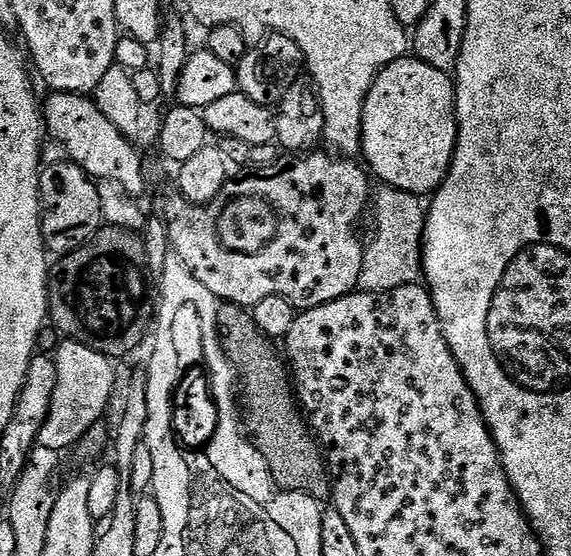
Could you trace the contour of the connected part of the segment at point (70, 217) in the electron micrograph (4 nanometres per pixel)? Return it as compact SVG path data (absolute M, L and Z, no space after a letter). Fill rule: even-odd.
M61 159L53 165L43 166L40 174L40 226L44 247L49 254L72 253L102 228L104 216L96 186L97 182L73 161Z

